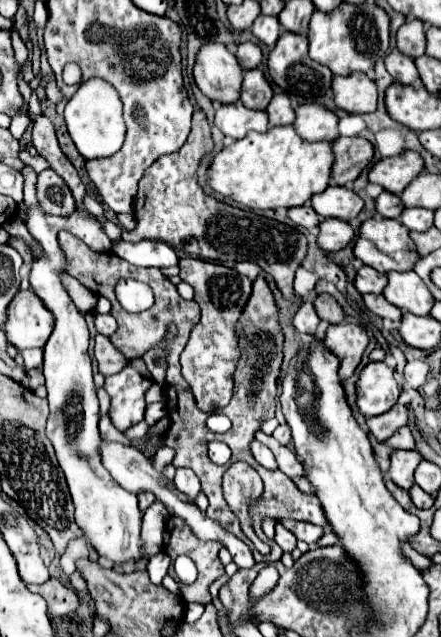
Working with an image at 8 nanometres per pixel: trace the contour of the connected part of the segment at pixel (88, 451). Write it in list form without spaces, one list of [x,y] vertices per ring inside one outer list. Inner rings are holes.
[[[29,165],[21,173],[25,175],[25,205],[29,205],[27,229],[39,241],[44,252],[42,257],[34,259],[32,263],[29,274],[30,289],[43,299],[43,303],[55,315],[55,329],[45,345],[45,363],[43,363],[45,387],[49,391],[47,401],[51,409],[51,415],[47,419],[47,437],[53,443],[59,467],[65,473],[75,505],[75,521],[81,527],[87,543],[93,545],[99,555],[111,559],[113,563],[123,563],[129,559],[137,561],[143,555],[139,537],[141,511],[137,507],[137,495],[125,491],[101,463],[99,455],[101,435],[97,427],[99,403],[93,385],[91,357],[87,353],[89,329],[83,315],[77,311],[77,307],[73,305],[61,283],[59,273],[65,271],[65,257],[57,245],[57,233],[62,229],[67,230],[97,252],[110,250],[111,241],[103,230],[102,220],[93,217],[85,209],[75,209],[73,215],[69,217],[53,217],[43,213],[41,207],[37,207],[35,197],[37,173]]]

